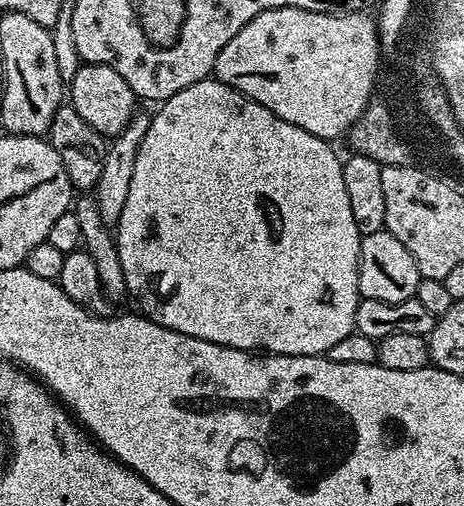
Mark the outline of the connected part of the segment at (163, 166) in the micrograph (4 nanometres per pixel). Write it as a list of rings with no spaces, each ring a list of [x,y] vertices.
[[[214,79],[198,81],[193,83],[193,87],[185,87],[185,91],[177,91],[177,95],[162,102],[156,109],[159,110],[151,113],[149,131],[145,131],[145,139],[141,139],[137,167],[133,167],[133,179],[129,182],[129,195],[125,199],[125,211],[121,211],[121,219],[114,230],[127,291],[133,301],[135,297],[140,305],[138,308],[142,316],[181,335],[193,335],[193,339],[205,339],[209,343],[234,349],[262,351],[280,357],[318,357],[327,354],[333,343],[345,339],[345,335],[354,330],[355,312],[361,300],[357,283],[361,234],[353,220],[349,194],[345,192],[341,157],[317,135],[309,135],[309,131],[293,123],[285,123],[285,119],[261,107],[261,103]]]

